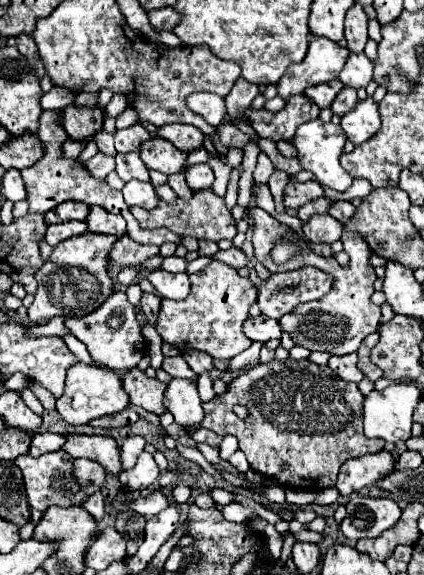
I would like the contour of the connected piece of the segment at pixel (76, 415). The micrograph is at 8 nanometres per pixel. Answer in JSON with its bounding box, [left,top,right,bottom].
[57,363,129,425]

